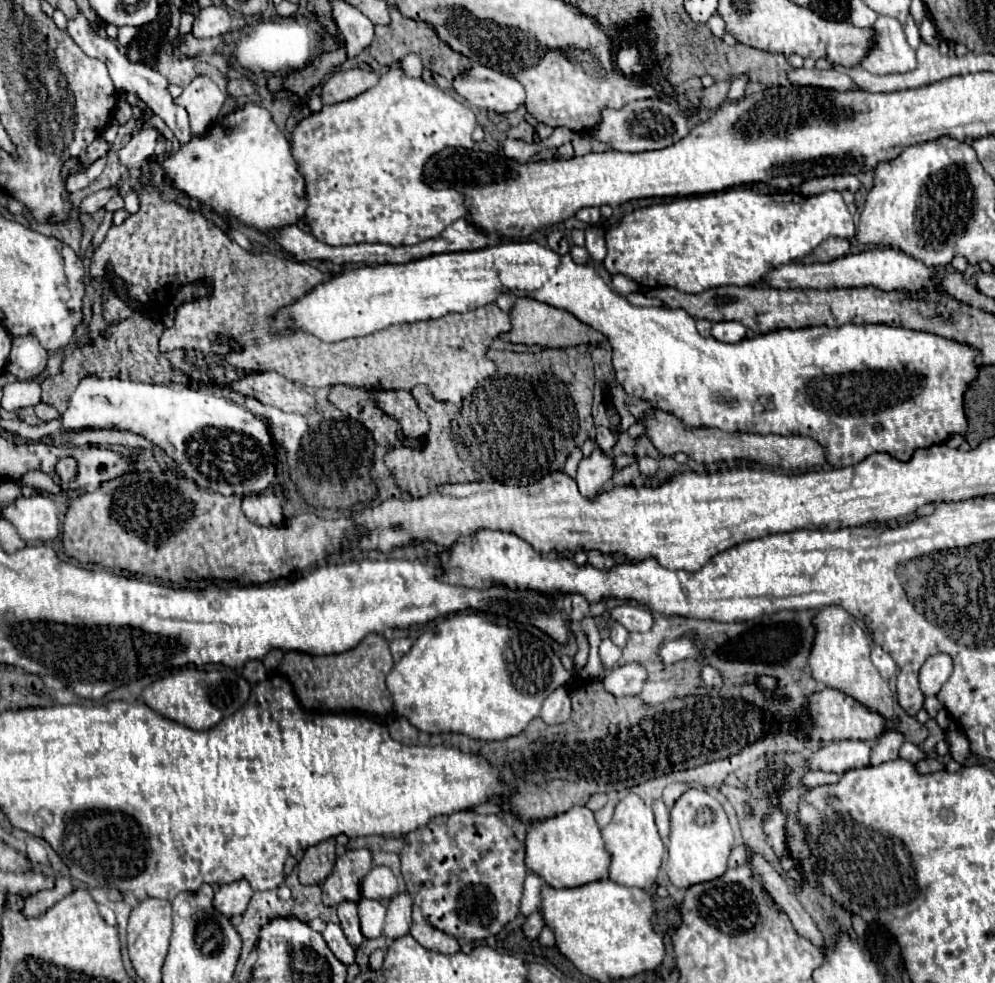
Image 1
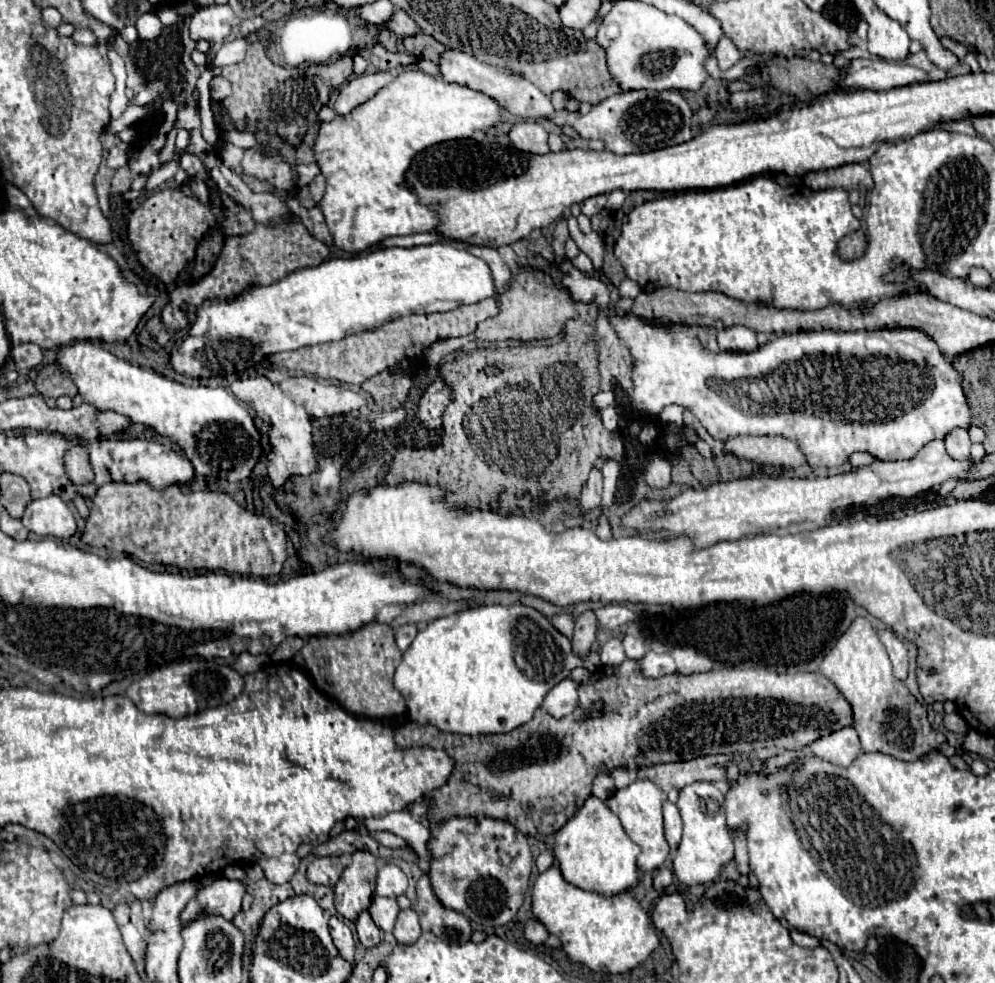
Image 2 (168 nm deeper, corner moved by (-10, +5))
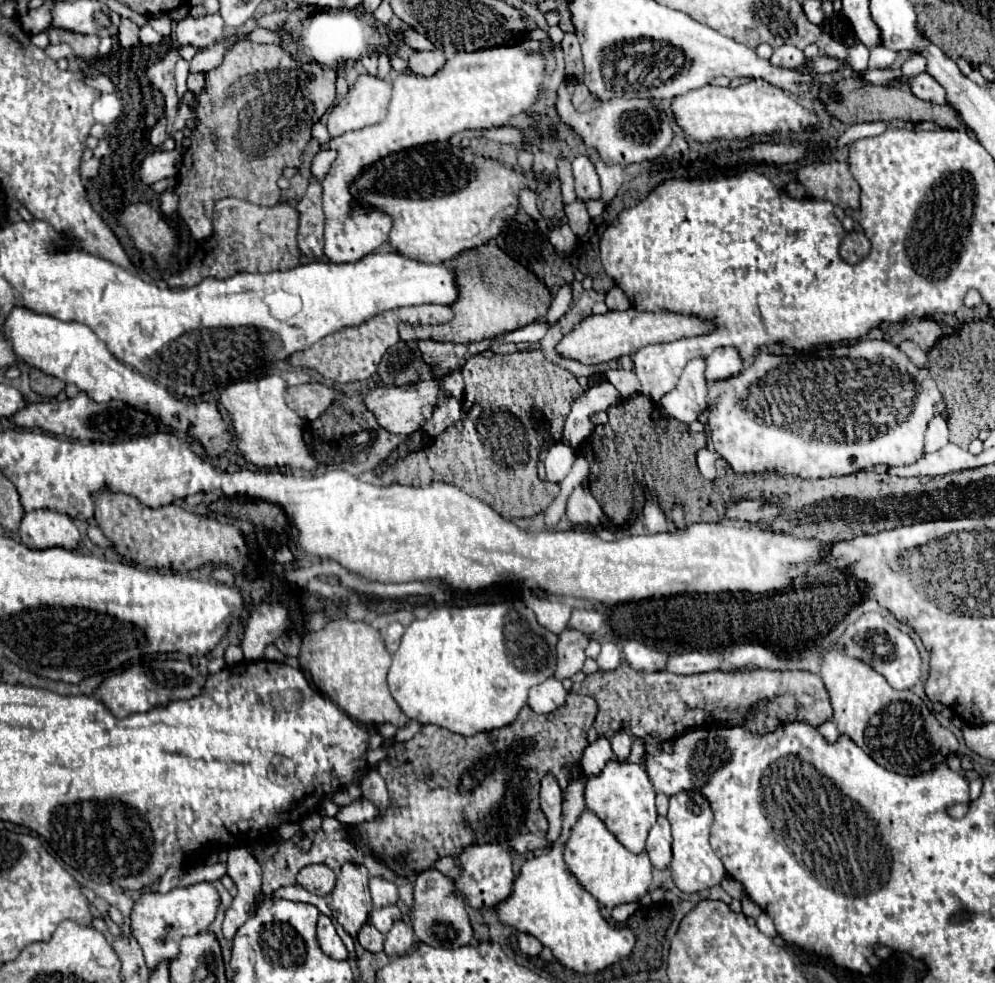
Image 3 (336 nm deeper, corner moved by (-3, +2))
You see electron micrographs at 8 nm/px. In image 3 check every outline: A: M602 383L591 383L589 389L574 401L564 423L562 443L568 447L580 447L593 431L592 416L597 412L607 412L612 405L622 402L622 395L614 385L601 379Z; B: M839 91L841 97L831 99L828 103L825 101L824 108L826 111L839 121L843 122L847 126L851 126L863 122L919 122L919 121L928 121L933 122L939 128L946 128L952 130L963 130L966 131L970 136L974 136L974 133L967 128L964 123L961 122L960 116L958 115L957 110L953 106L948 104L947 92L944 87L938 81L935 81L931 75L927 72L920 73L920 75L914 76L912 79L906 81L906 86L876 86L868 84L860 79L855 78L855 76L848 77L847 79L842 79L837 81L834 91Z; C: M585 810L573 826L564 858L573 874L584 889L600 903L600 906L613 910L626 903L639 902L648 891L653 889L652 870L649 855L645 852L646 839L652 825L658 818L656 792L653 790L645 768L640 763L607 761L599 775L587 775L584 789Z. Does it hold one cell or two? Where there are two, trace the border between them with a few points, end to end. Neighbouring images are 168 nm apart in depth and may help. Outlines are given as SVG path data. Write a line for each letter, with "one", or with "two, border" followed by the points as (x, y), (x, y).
A: one
B: two, border (905, 87), (923, 100), (937, 104), (947, 104)
C: two, border (586, 810), (590, 810), (627, 849), (636, 853), (644, 852)

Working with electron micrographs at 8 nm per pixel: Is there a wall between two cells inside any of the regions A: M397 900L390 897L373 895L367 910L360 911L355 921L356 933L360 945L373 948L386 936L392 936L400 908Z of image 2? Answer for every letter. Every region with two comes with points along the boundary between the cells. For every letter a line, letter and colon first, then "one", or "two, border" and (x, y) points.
A: two, border (367, 910), (371, 920), (386, 935)

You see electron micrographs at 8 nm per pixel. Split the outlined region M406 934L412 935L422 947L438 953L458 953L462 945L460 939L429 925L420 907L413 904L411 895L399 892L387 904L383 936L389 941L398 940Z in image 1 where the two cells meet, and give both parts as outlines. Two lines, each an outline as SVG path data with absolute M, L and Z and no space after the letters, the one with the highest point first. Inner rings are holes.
M399 892L387 904L383 936L387 940L398 940L409 934L412 920L413 901L408 892Z
M413 904L412 920L409 934L422 947L445 954L454 954L460 951L462 945L460 939L454 938L449 933L444 933L441 929L435 929L433 925L429 925L429 922L425 921L422 910L416 904Z

